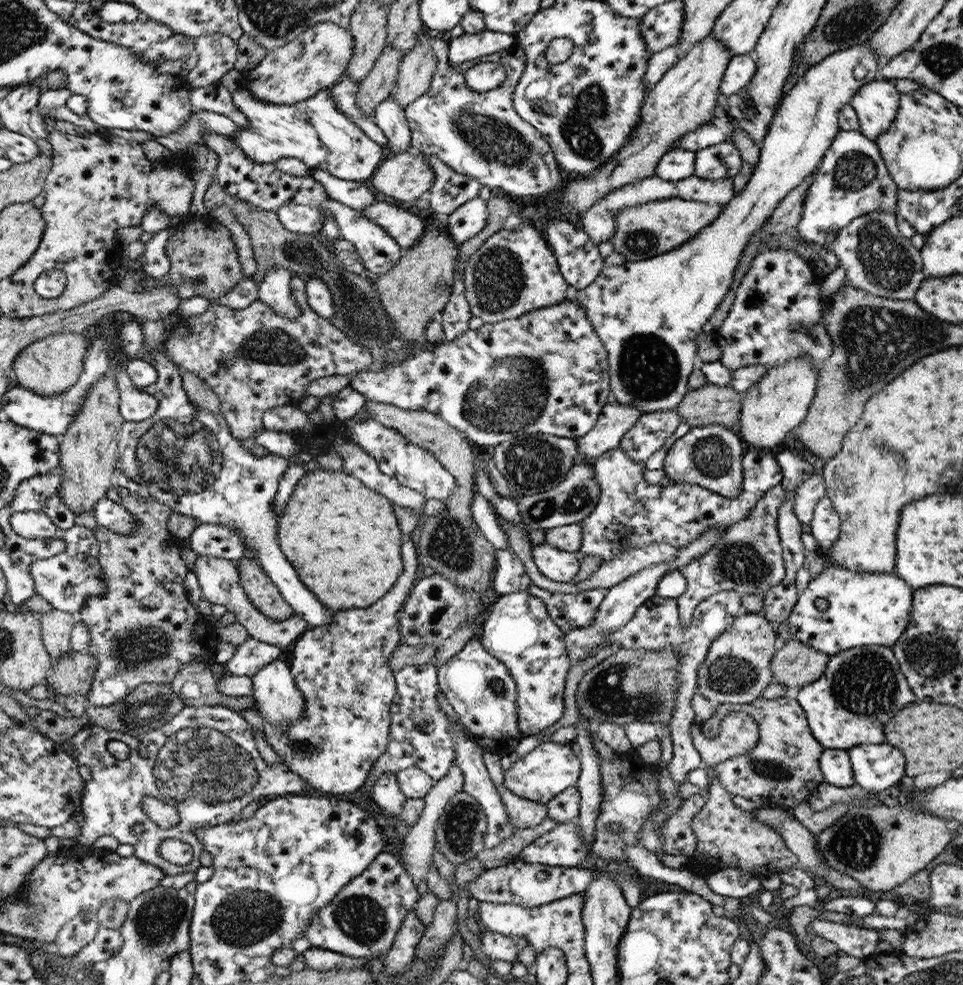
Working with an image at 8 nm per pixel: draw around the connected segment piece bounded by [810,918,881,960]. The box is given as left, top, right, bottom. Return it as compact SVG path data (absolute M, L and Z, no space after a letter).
M820 918L812 920L810 925L817 935L834 943L840 954L846 954L849 958L866 959L866 956L874 953L876 945L881 941L877 929L856 928L851 924L837 923Z

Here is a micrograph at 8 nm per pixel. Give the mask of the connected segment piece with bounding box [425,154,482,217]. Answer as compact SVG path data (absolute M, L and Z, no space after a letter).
M436 155L425 156L436 175L436 182L429 189L430 209L436 215L447 217L468 200L479 196L482 185L478 180L452 170Z

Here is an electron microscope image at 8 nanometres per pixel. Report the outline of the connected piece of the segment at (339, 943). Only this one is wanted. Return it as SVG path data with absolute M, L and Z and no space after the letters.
M382 852L365 872L351 880L351 883L339 892L337 898L329 906L325 906L317 916L313 916L309 920L311 924L307 926L303 936L308 938L312 947L332 949L334 952L354 958L364 958L365 956L370 956L370 959L378 958L380 954L384 954L392 948L405 916L409 910L416 908L420 897L421 895L416 891L416 884L406 874L406 870L398 859L392 853Z

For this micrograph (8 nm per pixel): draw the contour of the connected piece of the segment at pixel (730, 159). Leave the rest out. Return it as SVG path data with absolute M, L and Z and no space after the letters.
M725 141L695 152L694 175L704 180L734 180L742 164L740 151Z

